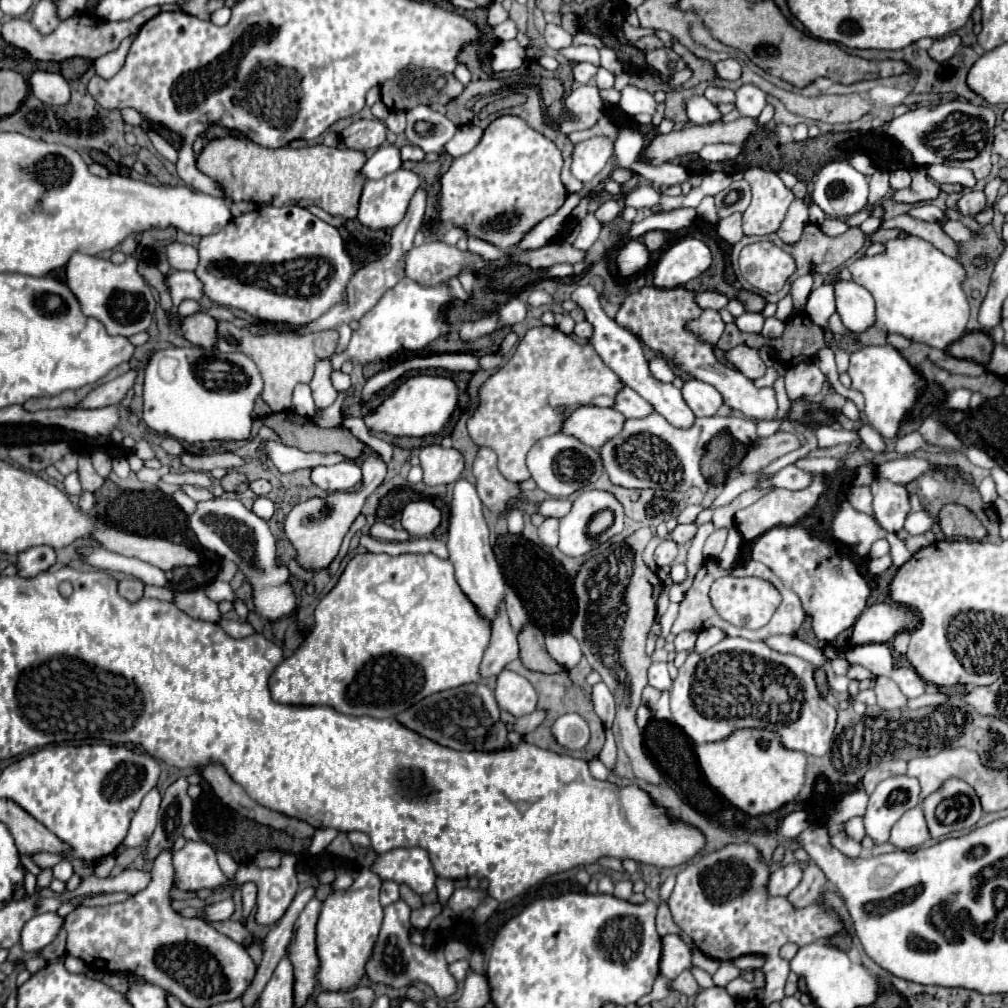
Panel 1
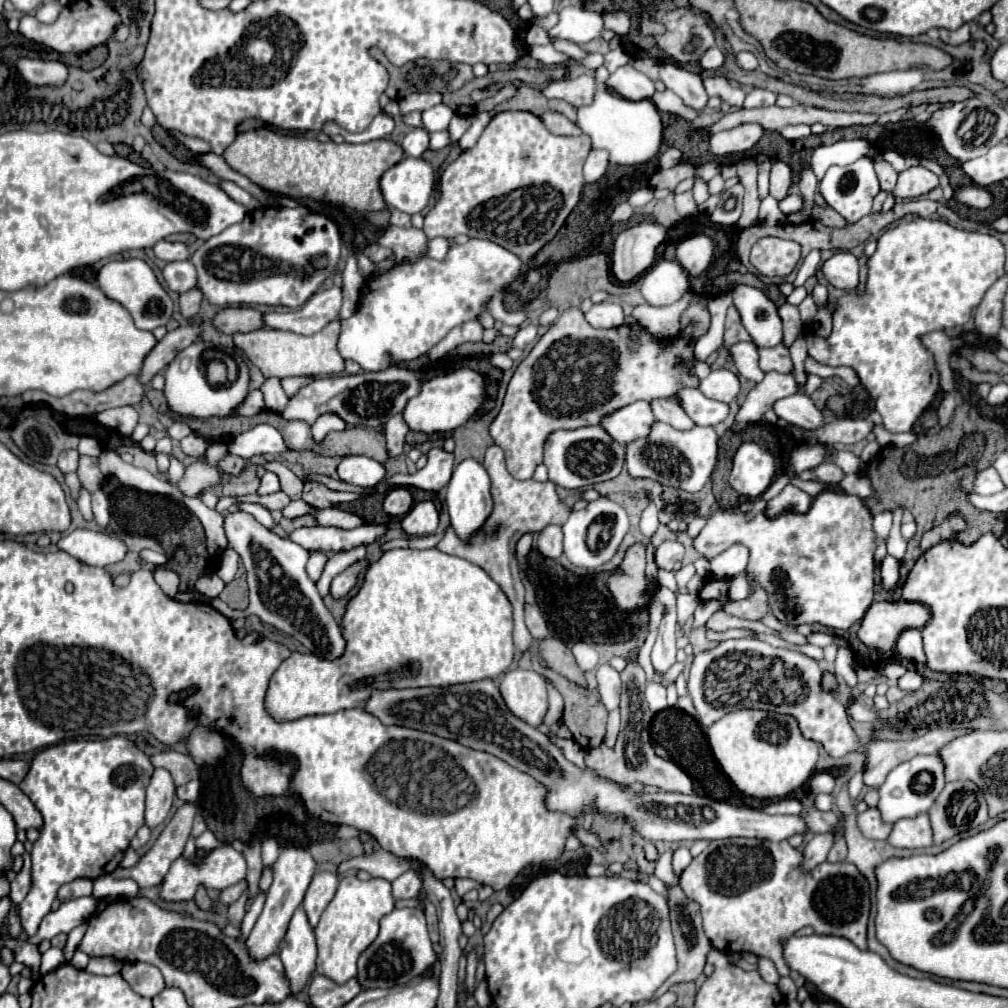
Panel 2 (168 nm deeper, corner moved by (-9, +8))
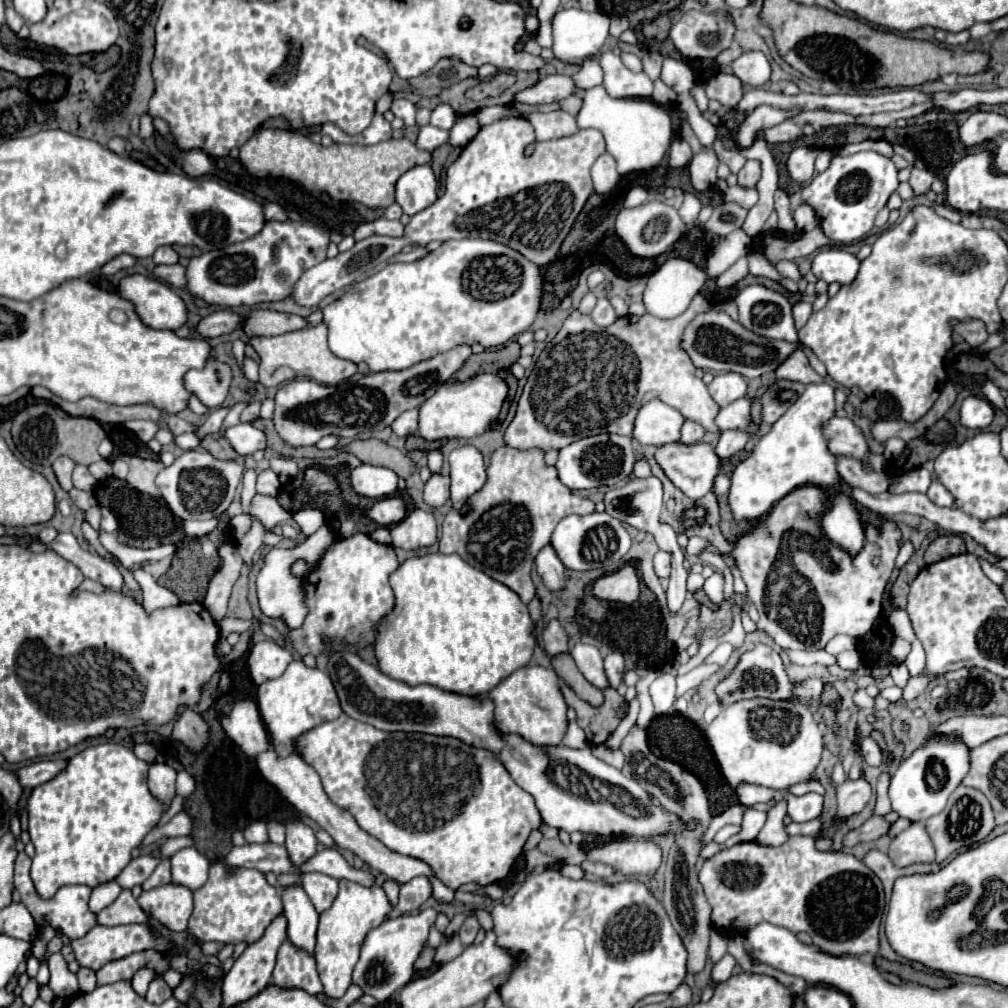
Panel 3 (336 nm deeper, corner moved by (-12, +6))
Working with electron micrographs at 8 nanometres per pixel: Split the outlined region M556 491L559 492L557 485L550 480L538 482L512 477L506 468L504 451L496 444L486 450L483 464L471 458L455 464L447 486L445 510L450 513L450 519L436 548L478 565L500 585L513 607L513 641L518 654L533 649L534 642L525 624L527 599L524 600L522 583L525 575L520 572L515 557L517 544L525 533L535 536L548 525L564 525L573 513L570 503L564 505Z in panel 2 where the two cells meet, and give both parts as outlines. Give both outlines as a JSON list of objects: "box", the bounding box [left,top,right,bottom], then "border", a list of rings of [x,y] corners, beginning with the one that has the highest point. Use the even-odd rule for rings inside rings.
[{"box":[436,444,573,654],"border":[[[492,444],[486,450],[483,466],[491,481],[492,513],[485,518],[484,525],[481,525],[480,529],[467,540],[460,538],[452,528],[452,524],[446,523],[447,529],[443,529],[444,537],[440,539],[436,548],[448,555],[457,555],[478,565],[500,585],[513,607],[513,641],[516,653],[520,654],[533,649],[534,642],[525,624],[527,599],[524,600],[524,583],[522,583],[522,578],[525,581],[525,575],[520,572],[515,557],[518,541],[525,533],[535,536],[548,525],[564,525],[573,511],[570,503],[564,505],[560,501],[560,497],[556,495],[559,489],[553,481],[538,482],[535,479],[519,480],[512,477],[506,468],[504,451],[496,444]]]},{"box":[445,458,493,540],"border":[[[471,458],[455,464],[447,486],[445,502],[445,510],[450,513],[447,523],[452,524],[452,528],[460,538],[467,540],[472,537],[472,534],[480,529],[481,525],[484,525],[485,518],[489,516],[489,513],[492,513],[493,508],[491,481],[483,464]]]}]

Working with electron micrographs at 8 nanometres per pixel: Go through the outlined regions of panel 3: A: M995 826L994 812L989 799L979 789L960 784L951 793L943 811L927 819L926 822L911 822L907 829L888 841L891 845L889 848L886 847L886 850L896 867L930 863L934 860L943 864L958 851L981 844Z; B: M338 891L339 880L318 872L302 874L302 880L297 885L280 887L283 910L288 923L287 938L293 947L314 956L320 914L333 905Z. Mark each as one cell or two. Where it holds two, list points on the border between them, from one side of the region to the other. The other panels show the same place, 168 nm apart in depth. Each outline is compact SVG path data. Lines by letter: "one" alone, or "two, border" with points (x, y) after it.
A: two, border (924, 822), (923, 824), (930, 837), (930, 841), (934, 846), (936, 859)
B: two, border (297, 884), (302, 888), (319, 914)

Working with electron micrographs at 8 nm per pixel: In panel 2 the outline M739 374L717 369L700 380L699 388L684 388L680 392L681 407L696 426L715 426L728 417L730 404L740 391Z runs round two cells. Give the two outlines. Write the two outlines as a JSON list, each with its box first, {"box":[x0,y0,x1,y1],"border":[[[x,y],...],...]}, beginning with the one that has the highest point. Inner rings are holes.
[{"box":[699,369,740,403],"border":[[[717,369],[700,380],[699,390],[703,395],[723,403],[734,403],[740,391],[739,374],[728,369]]]},{"box":[679,388,730,426],"border":[[[684,388],[679,394],[681,407],[696,426],[715,426],[728,417],[730,404],[710,399],[699,388]]]}]

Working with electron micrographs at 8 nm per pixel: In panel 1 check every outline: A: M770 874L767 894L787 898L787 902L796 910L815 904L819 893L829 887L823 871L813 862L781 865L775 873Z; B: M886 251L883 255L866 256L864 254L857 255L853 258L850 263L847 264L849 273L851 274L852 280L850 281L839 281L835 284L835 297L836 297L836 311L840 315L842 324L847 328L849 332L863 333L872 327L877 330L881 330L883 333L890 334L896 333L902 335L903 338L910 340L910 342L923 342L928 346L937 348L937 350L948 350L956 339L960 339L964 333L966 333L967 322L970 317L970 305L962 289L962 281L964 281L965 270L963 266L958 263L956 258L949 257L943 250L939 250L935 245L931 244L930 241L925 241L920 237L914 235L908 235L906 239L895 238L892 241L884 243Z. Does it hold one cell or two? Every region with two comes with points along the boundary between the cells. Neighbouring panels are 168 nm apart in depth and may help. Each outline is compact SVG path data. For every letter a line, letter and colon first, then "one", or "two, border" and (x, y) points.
A: two, border (803, 865), (803, 874), (800, 881), (786, 897)
B: two, border (852, 280), (860, 284), (874, 300), (874, 326)

